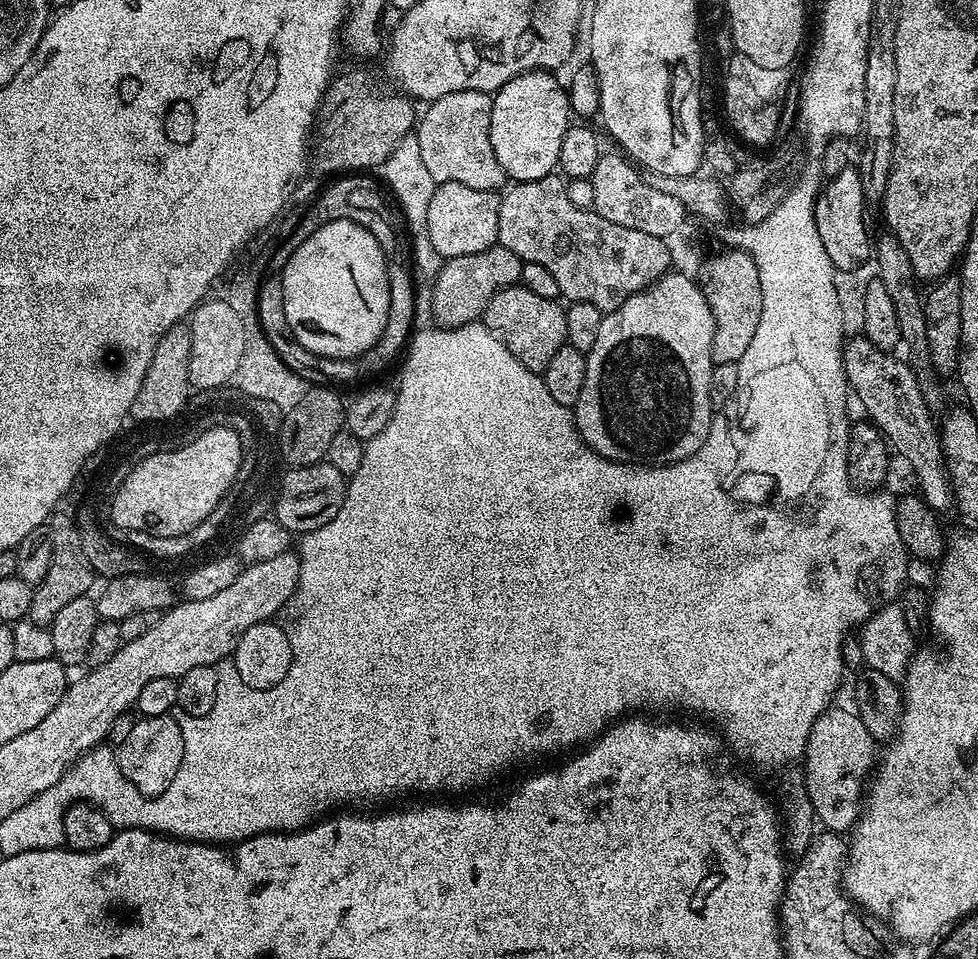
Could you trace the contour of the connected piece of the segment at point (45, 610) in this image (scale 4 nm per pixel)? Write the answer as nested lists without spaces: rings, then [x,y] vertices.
[[[56,510],[50,517],[50,535],[52,537],[52,557],[50,570],[46,570],[46,578],[35,585],[30,610],[27,619],[32,620],[42,628],[48,628],[58,618],[58,613],[74,598],[87,596],[93,590],[94,573],[86,558],[86,550],[82,550],[82,538],[77,521],[67,516],[64,510]]]

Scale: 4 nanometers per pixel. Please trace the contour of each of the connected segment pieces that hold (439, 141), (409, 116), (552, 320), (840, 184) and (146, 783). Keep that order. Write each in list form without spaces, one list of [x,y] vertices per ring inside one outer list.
[[[458,90],[431,101],[425,108],[428,109],[425,112],[423,109],[414,134],[430,178],[434,178],[437,184],[462,182],[462,186],[487,192],[503,189],[506,177],[502,162],[494,158],[494,146],[490,146],[492,96],[478,90]]]
[[[337,75],[330,88],[318,113],[323,123],[318,126],[322,132],[314,164],[326,172],[336,172],[332,174],[360,174],[372,170],[368,168],[379,169],[394,154],[394,146],[413,131],[418,120],[417,105],[405,93],[387,92],[368,76]]]
[[[519,286],[504,288],[494,298],[490,298],[482,322],[498,339],[532,372],[543,373],[545,366],[558,354],[558,350],[567,341],[567,328],[563,303],[542,298]]]
[[[856,166],[844,168],[837,176],[829,179],[816,197],[814,218],[818,226],[818,238],[822,238],[826,254],[830,254],[833,269],[852,272],[867,256],[869,259],[873,255],[874,244],[871,239],[868,241],[868,224],[864,221],[864,204],[866,195]]]
[[[173,715],[139,717],[129,737],[116,750],[117,764],[123,776],[143,796],[161,796],[177,774],[181,765],[184,743],[181,727]]]

